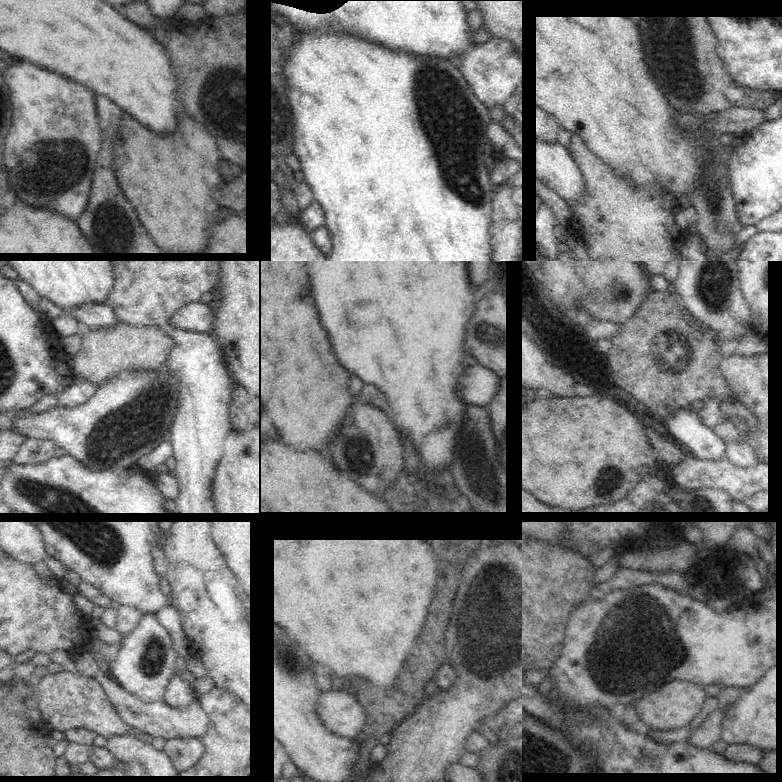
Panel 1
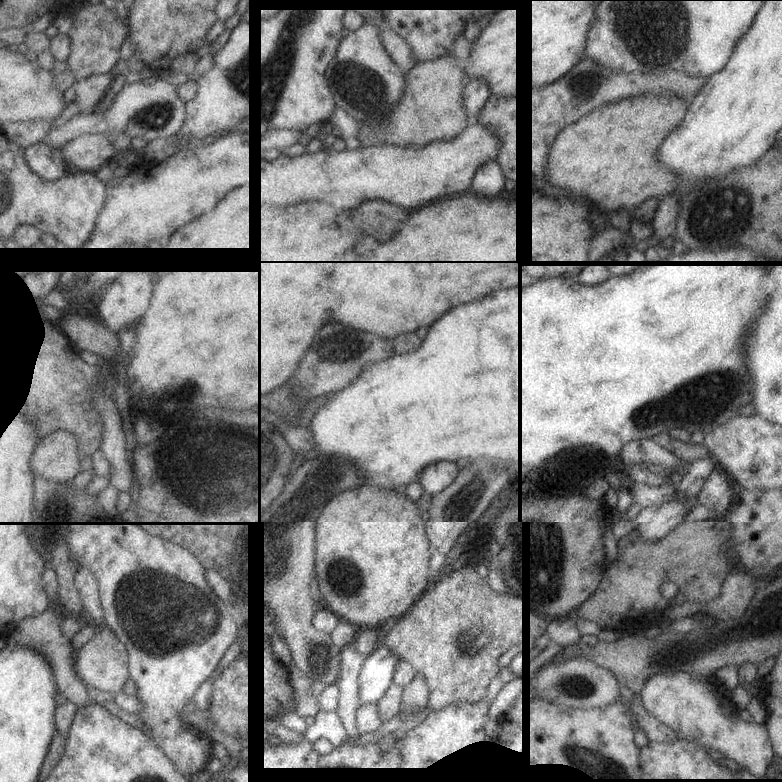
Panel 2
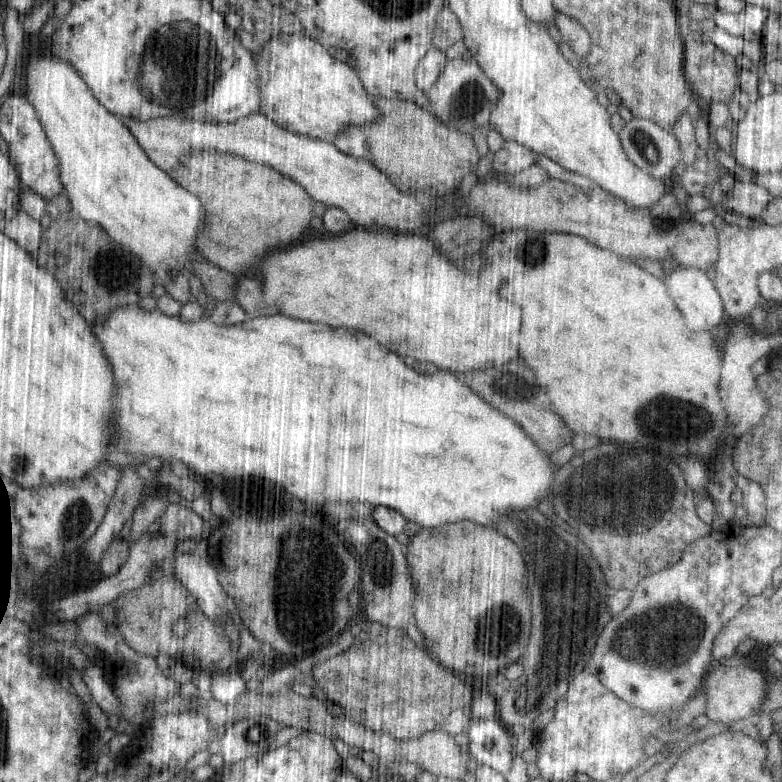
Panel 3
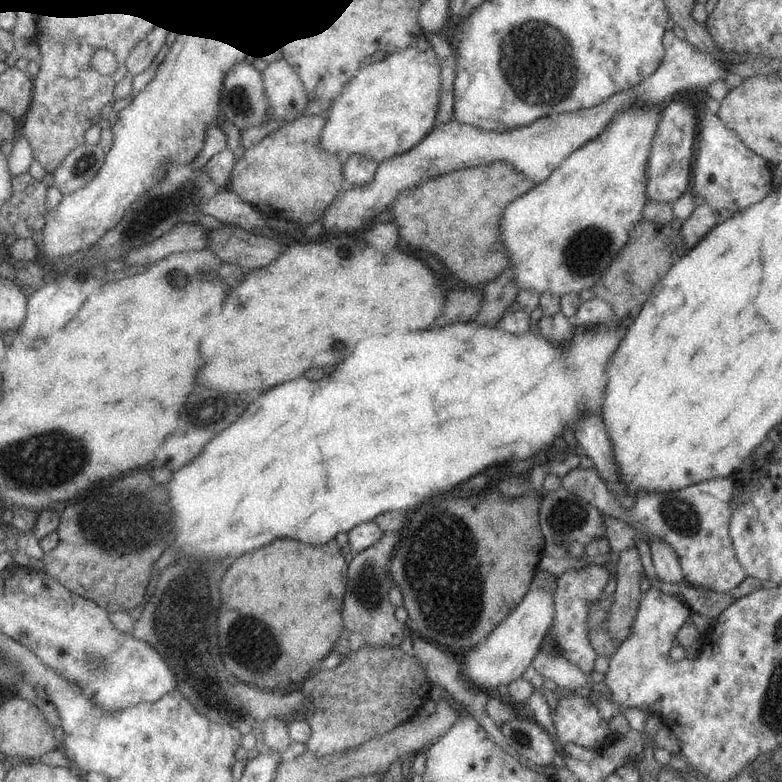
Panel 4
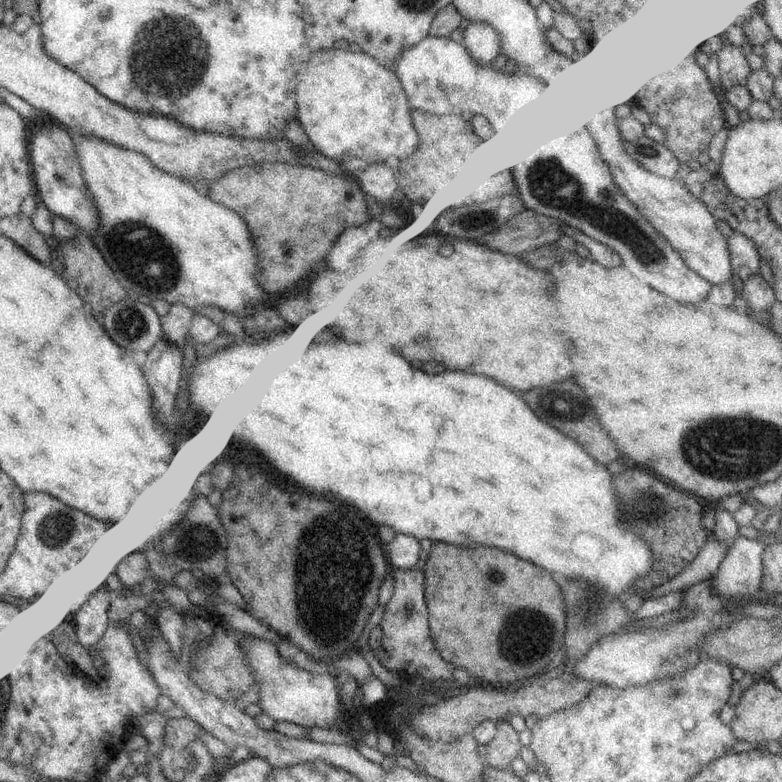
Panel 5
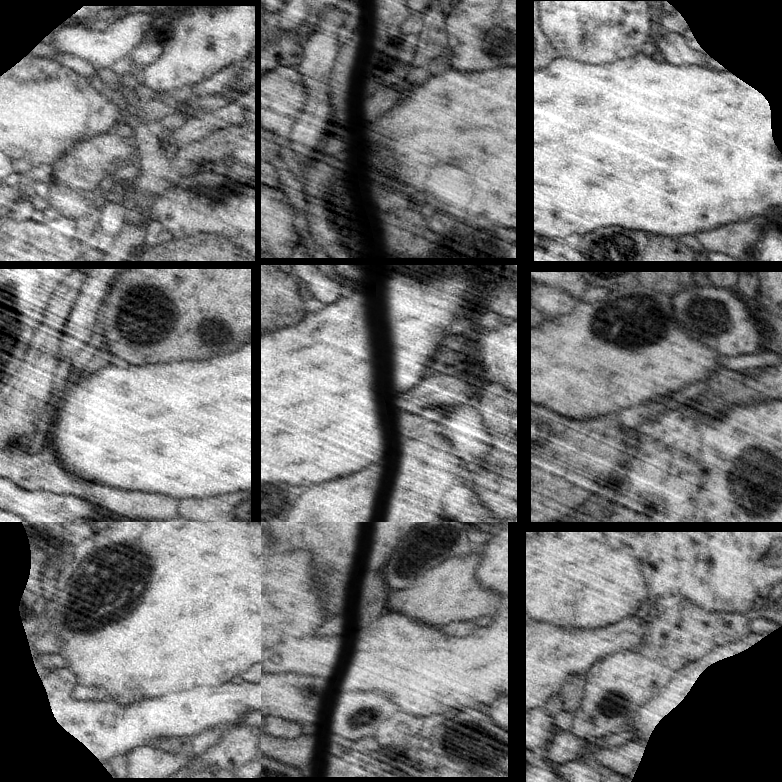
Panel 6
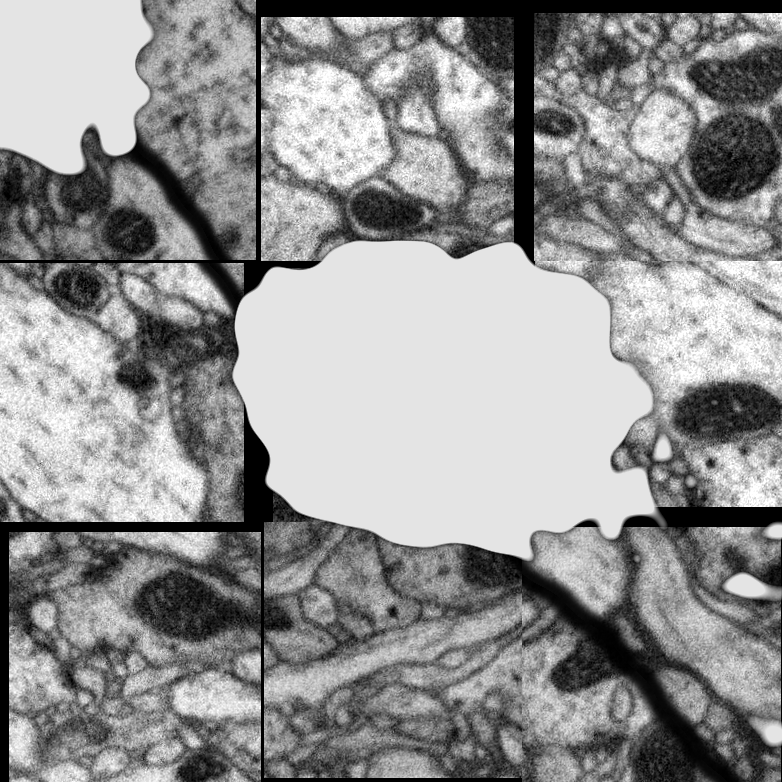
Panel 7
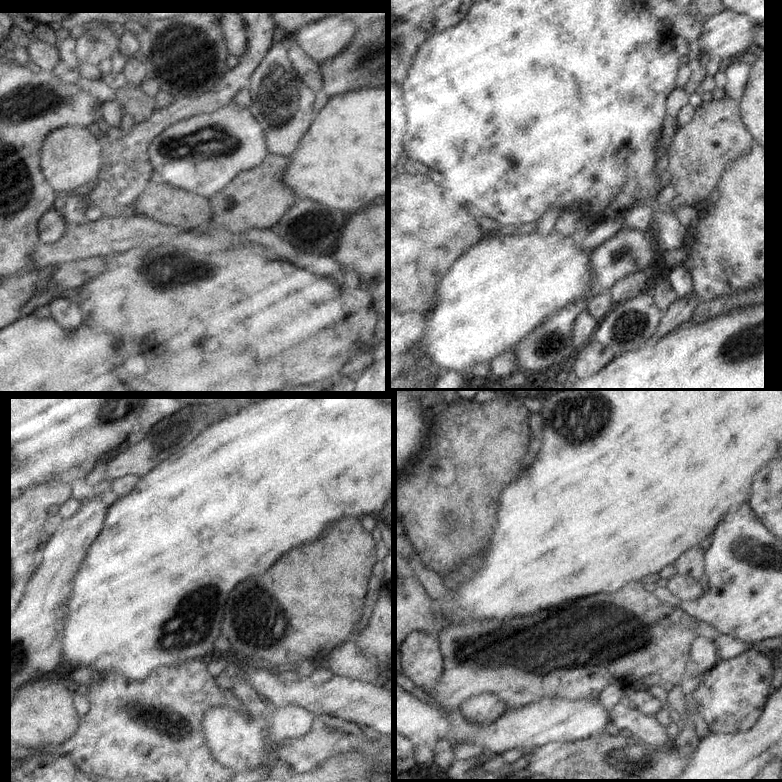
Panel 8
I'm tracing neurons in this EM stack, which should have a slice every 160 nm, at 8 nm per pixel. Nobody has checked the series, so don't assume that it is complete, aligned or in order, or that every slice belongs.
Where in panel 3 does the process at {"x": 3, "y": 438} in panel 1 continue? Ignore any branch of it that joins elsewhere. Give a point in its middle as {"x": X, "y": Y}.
{"x": 445, "y": 30}

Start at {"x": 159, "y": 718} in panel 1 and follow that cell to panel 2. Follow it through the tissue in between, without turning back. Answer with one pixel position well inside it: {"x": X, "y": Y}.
{"x": 90, "y": 92}

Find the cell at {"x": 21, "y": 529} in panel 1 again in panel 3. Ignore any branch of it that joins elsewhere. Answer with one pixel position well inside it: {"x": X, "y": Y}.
{"x": 535, "y": 4}

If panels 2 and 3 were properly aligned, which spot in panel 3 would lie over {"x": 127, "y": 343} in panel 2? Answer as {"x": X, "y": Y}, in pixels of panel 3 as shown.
{"x": 697, "y": 361}

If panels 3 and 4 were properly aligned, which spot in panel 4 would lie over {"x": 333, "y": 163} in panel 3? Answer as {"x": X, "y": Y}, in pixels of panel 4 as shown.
{"x": 392, "y": 168}

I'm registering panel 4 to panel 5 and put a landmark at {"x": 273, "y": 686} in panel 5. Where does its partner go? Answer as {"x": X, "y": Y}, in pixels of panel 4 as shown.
{"x": 508, "y": 661}

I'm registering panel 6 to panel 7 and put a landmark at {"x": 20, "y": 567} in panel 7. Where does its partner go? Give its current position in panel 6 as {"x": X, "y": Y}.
{"x": 459, "y": 0}

